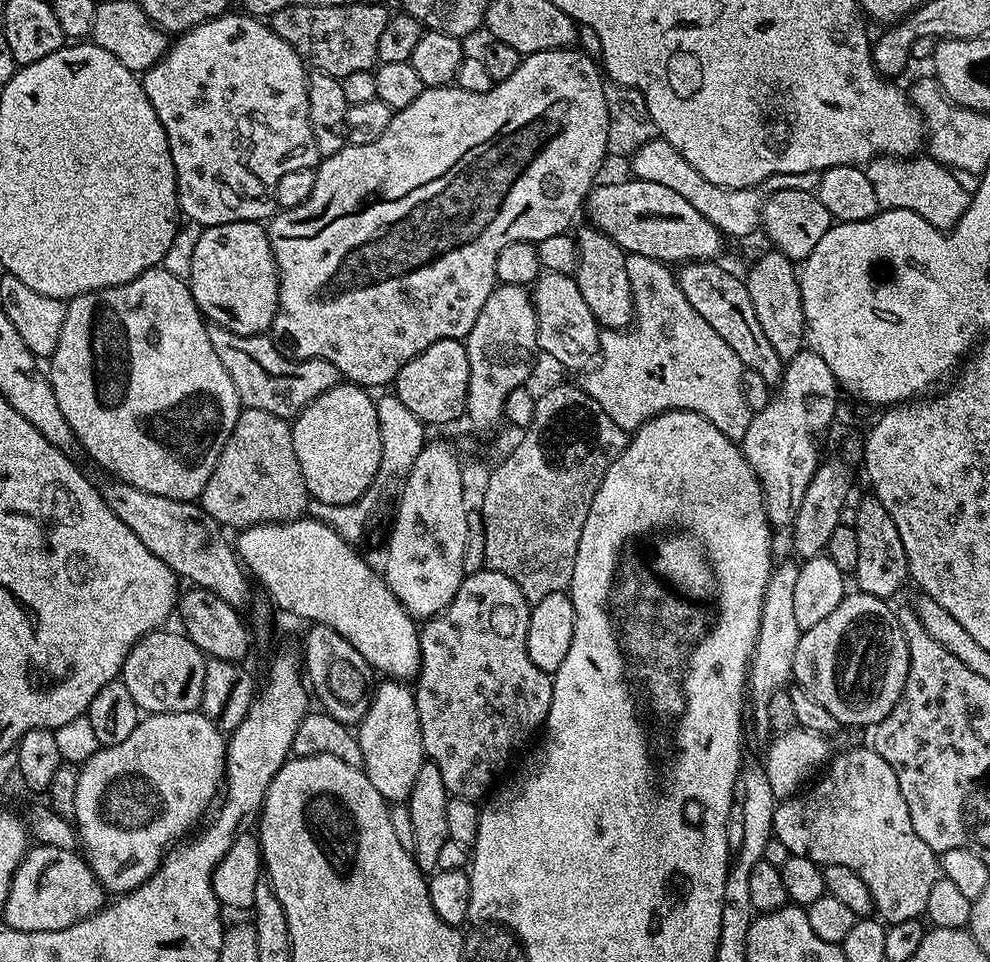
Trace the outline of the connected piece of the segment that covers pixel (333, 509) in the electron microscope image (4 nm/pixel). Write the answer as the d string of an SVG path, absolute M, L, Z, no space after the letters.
M395 394L379 397L376 400L376 409L378 410L378 436L381 439L381 457L379 459L379 475L376 482L371 485L352 504L324 503L321 500L309 499L307 515L311 519L321 521L323 524L330 526L342 539L348 543L357 543L368 528L374 513L376 513L384 498L384 485L387 484L388 478L400 470L411 468L414 460L424 448L426 443L426 426L420 419L405 405Z

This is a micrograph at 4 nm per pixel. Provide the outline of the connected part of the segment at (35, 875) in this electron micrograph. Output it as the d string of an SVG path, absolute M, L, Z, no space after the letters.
M37 843L29 847L21 860L10 886L10 894L6 898L6 906L2 910L3 923L19 932L49 932L50 930L66 930L66 926L74 926L87 916L93 916L105 907L106 893L98 882L94 870L79 851L71 852L56 846Z

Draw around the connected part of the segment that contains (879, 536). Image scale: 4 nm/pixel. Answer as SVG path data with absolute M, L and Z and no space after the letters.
M868 494L856 508L856 529L858 540L858 562L854 571L855 587L861 592L888 600L909 579L908 559L902 546L902 538L898 535L898 526L894 526L894 518L886 514L886 506L878 502L875 496Z

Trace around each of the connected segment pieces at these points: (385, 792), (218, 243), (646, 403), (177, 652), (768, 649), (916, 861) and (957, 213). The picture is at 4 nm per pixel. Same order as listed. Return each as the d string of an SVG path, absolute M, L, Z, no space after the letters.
M381 679L375 685L372 705L358 725L358 739L362 746L363 770L374 790L389 802L407 801L410 790L414 790L414 778L418 778L418 770L426 762L415 691L399 680Z
M243 220L204 228L198 246L194 246L194 262L186 283L205 321L243 336L267 333L280 306L280 278L265 225Z
M627 255L627 274L632 291L632 310L634 319L627 328L606 328L600 333L600 353L594 367L585 375L582 387L594 402L623 432L631 433L648 420L662 415L664 412L693 412L706 422L718 426L726 438L740 442L746 434L746 426L750 426L754 413L746 406L746 398L742 398L742 374L745 366L714 334L710 322L686 302L686 294L682 294L682 286L677 275L661 260L646 255Z
M157 630L146 634L130 650L122 669L122 679L126 690L140 707L141 713L153 712L194 712L199 709L202 702L202 678L206 678L208 660L198 646L183 631L168 632Z
M795 559L785 564L777 563L772 570L772 577L762 598L762 618L758 626L756 647L752 649L752 659L748 666L747 695L750 697L750 712L756 723L756 732L767 737L770 729L766 718L766 702L775 692L781 691L792 680L794 650L798 650L801 628L794 618L794 585L798 583L800 564Z
M871 746L852 748L837 756L835 753L819 780L817 788L809 787L777 803L772 827L775 839L783 842L791 855L810 858L821 866L837 864L854 870L854 874L866 882L875 915L885 925L921 919L926 913L926 898L930 898L930 890L934 890L938 878L938 856L926 846L926 842L922 842L922 838L918 838L918 834L914 834L910 810L906 810L906 798L902 798L898 778L894 770L890 770L886 758Z
M929 156L875 157L864 169L881 209L910 209L922 215L935 228L950 230L965 213L971 200L969 189L964 188L956 178L958 176Z

